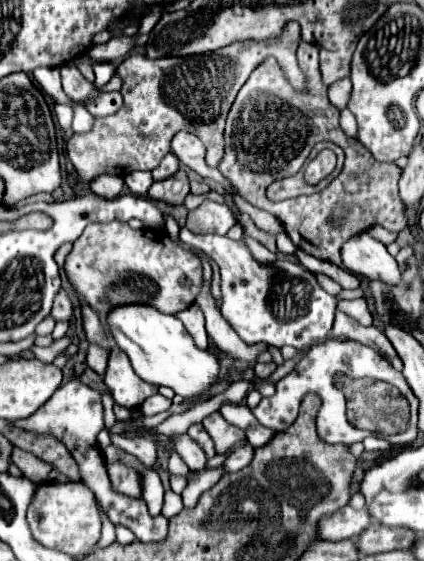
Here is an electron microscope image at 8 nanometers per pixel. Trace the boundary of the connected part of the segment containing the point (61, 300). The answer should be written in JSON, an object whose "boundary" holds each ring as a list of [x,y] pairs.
{"boundary":[[[60,290],[60,292],[56,294],[50,316],[52,316],[56,322],[70,322],[70,316],[72,316],[72,302],[70,302],[70,298],[66,296],[64,290]]]}

